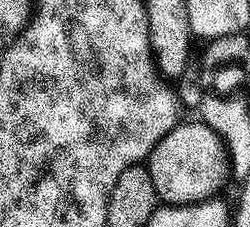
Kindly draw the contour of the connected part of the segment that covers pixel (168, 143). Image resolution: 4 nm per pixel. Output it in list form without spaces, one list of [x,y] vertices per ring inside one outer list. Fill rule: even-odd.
[[[201,120],[180,121],[153,148],[145,165],[153,176],[153,188],[159,193],[160,203],[173,206],[188,206],[216,197],[219,189],[229,179],[229,159],[227,147]]]

